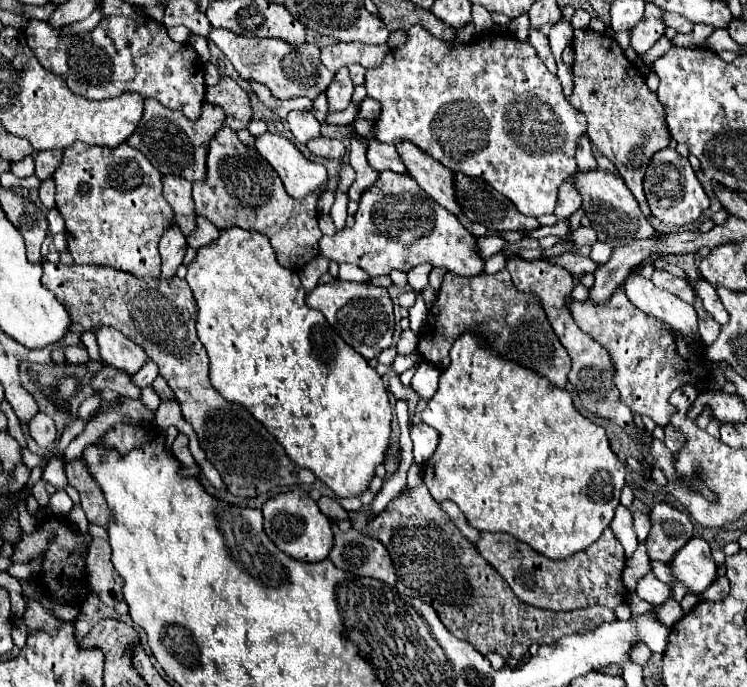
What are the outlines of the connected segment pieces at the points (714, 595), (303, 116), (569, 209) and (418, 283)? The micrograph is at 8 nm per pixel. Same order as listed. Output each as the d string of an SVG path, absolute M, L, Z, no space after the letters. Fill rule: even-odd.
M722 577L722 579L716 579L716 583L712 583L712 587L708 587L708 591L704 591L700 595L702 601L718 601L718 599L724 599L730 591L730 585L728 585L728 579Z
M290 111L286 121L298 143L308 143L314 137L320 137L320 123L310 111Z
M568 181L562 183L558 191L558 203L556 203L554 215L558 217L558 221L562 221L562 219L570 219L570 215L578 209L580 209L580 195L576 195L574 187Z
M420 265L420 267L414 267L412 271L408 271L408 285L412 287L414 293L420 293L424 289L424 285L428 283L428 273L430 273L432 267L426 265Z

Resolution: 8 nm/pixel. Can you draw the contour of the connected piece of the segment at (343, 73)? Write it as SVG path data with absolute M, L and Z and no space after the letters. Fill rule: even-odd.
M342 67L338 73L336 73L336 79L332 81L332 85L328 87L326 91L326 97L328 97L328 111L334 113L334 111L344 111L350 101L352 101L352 91L354 91L354 85L352 85L352 79L348 75L348 69Z

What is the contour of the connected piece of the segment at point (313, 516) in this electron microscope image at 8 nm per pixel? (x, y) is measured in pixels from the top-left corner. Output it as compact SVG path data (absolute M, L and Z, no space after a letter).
M300 489L278 493L262 505L262 515L264 533L286 555L292 555L294 559L300 561L322 561L328 557L332 549L332 527L328 517L322 515L316 501L308 493Z

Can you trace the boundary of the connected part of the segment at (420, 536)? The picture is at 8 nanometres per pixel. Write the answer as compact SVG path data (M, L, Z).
M424 483L414 489L406 487L378 517L366 523L362 533L378 539L392 555L398 575L396 589L400 593L432 605L452 635L472 643L478 651L482 651L482 655L492 651L500 653L510 667L516 667L522 659L526 659L528 645L532 643L554 643L564 635L590 631L602 623L616 621L614 611L600 605L558 613L522 603L502 575L472 543L468 543L440 505L430 499Z

